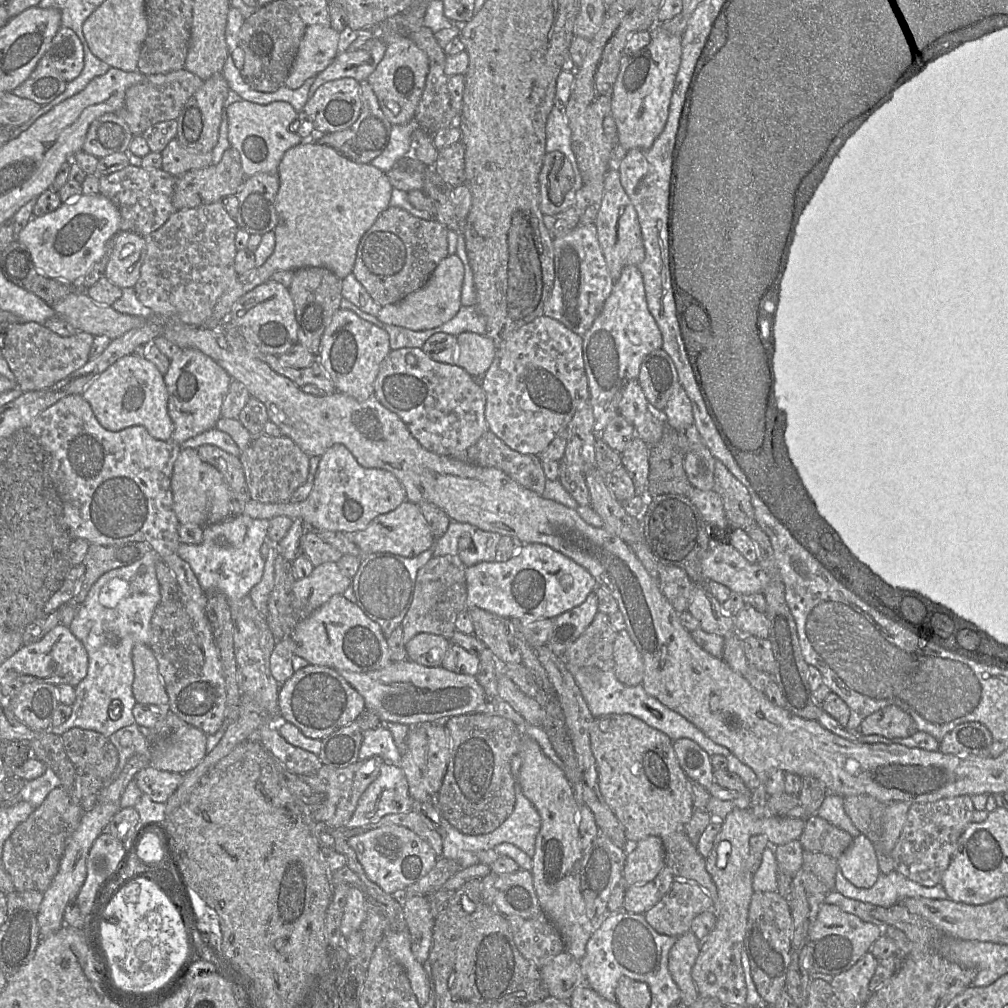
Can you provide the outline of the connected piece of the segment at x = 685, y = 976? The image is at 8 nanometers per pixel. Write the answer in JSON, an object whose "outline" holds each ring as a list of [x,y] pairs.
{"outline":[[[689,931],[679,936],[669,952],[668,970],[677,984],[685,1005],[693,1004],[699,993],[691,972],[700,951],[700,940]]]}

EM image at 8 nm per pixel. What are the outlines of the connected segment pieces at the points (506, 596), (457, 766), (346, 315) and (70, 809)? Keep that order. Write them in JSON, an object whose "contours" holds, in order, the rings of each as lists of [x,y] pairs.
{"contours":[[[[539,543],[524,544],[505,562],[482,561],[466,567],[465,576],[468,608],[481,608],[513,622],[554,619],[583,603],[598,587],[584,567]]],[[[478,712],[449,717],[443,724],[449,737],[450,756],[435,805],[441,816],[461,833],[473,836],[491,833],[514,810],[516,781],[511,772],[511,759],[519,751],[521,728],[507,718]]],[[[339,309],[322,335],[317,361],[333,382],[336,392],[364,401],[374,396],[380,366],[390,351],[390,338],[385,329],[351,311]]],[[[59,786],[53,789],[34,812],[19,824],[4,842],[1,860],[17,892],[37,890],[44,893],[58,872],[68,839],[78,828],[82,808]]]]}

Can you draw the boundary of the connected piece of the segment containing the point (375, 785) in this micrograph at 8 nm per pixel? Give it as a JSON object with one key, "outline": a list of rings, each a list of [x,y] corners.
{"outline":[[[382,763],[379,775],[361,795],[354,814],[342,828],[366,827],[386,815],[413,811],[413,802],[401,767]]]}

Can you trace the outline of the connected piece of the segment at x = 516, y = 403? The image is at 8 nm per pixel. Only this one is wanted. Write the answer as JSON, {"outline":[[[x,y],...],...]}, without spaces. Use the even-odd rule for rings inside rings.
{"outline":[[[545,314],[522,326],[501,343],[489,369],[479,379],[486,395],[485,416],[489,430],[521,454],[543,452],[557,433],[567,427],[581,404],[589,399],[582,345],[582,336]]]}

